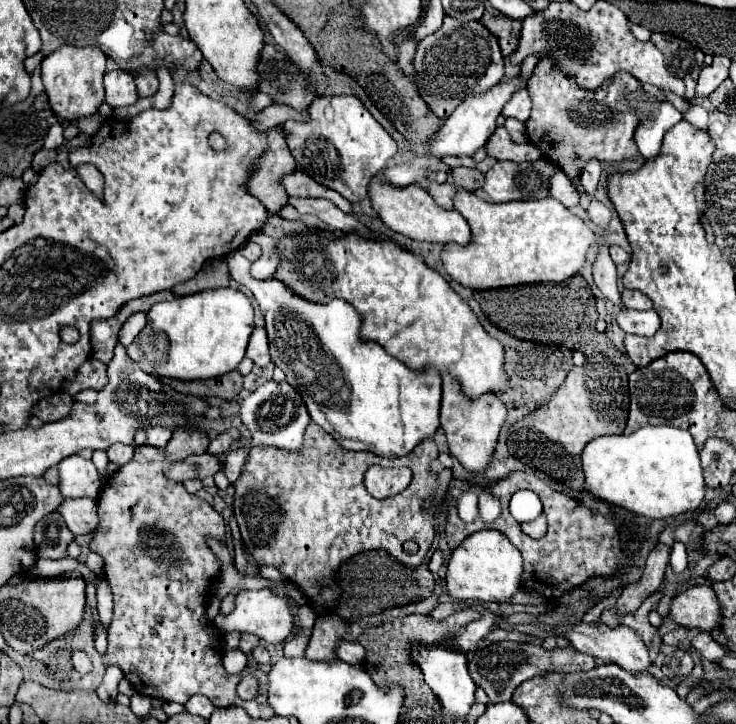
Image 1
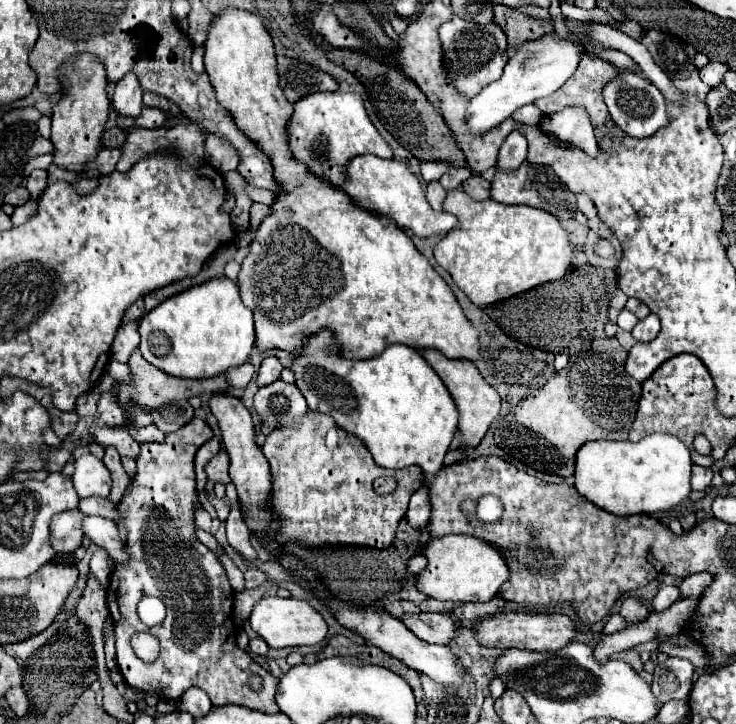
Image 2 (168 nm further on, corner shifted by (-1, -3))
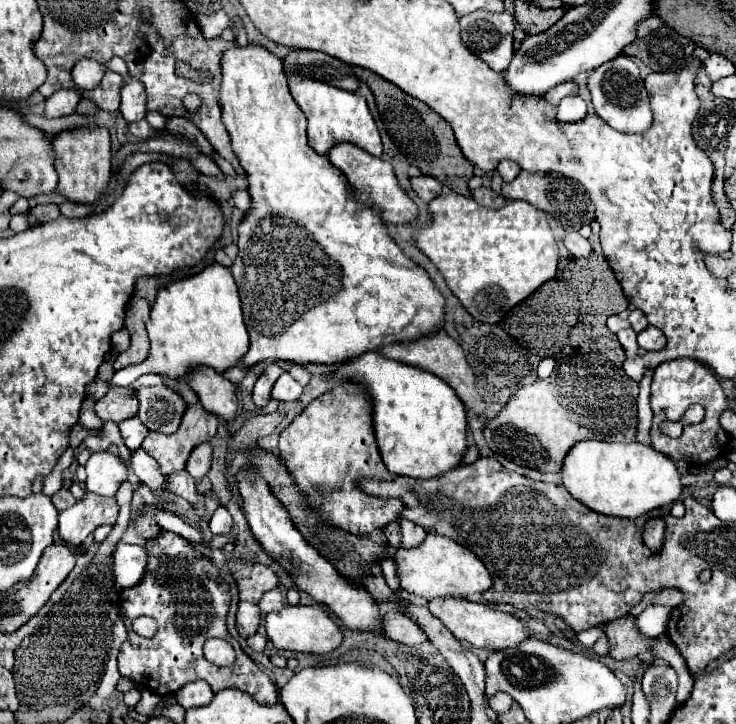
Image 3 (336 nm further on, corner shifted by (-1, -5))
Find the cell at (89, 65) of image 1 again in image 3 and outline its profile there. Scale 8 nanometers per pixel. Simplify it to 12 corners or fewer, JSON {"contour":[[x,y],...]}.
{"contour":[[103,126],[53,138],[57,192],[93,204],[111,180]]}

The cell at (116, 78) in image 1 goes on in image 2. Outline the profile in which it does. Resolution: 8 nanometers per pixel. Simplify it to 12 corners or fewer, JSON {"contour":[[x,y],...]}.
{"contour":[[125,74],[113,94],[121,116],[137,116],[143,88],[135,74]]}

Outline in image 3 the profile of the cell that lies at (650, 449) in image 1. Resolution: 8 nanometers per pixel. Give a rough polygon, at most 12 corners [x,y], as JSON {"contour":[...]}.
{"contour":[[579,442],[561,484],[631,520],[675,502],[671,458],[639,442]]}

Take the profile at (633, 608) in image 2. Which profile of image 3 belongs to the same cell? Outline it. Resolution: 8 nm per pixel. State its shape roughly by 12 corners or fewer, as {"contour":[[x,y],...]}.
{"contour":[[635,616],[603,626],[609,656],[627,660],[649,652],[657,638],[635,630]]}

